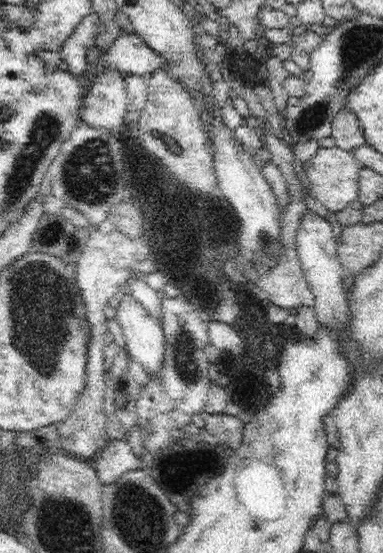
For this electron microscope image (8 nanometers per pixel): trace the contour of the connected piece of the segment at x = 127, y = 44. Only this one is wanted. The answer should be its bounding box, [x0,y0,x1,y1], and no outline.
[107,33,164,75]

